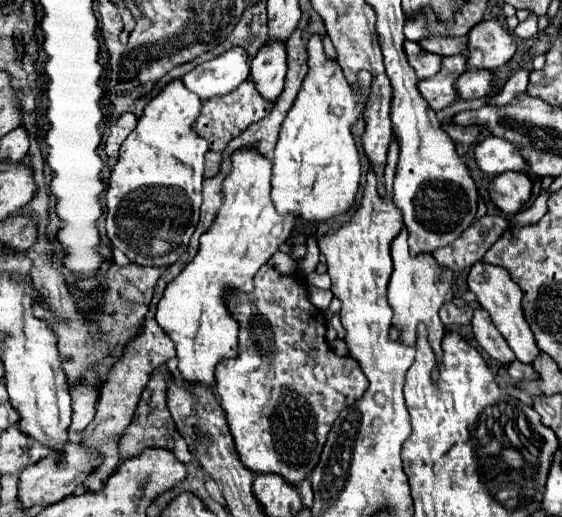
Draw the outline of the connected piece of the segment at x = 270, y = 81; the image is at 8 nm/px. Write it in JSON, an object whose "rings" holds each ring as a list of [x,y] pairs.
{"rings":[[[270,43],[260,49],[260,53],[250,63],[250,75],[256,89],[264,99],[274,101],[284,89],[286,77],[286,49],[282,43]]]}

